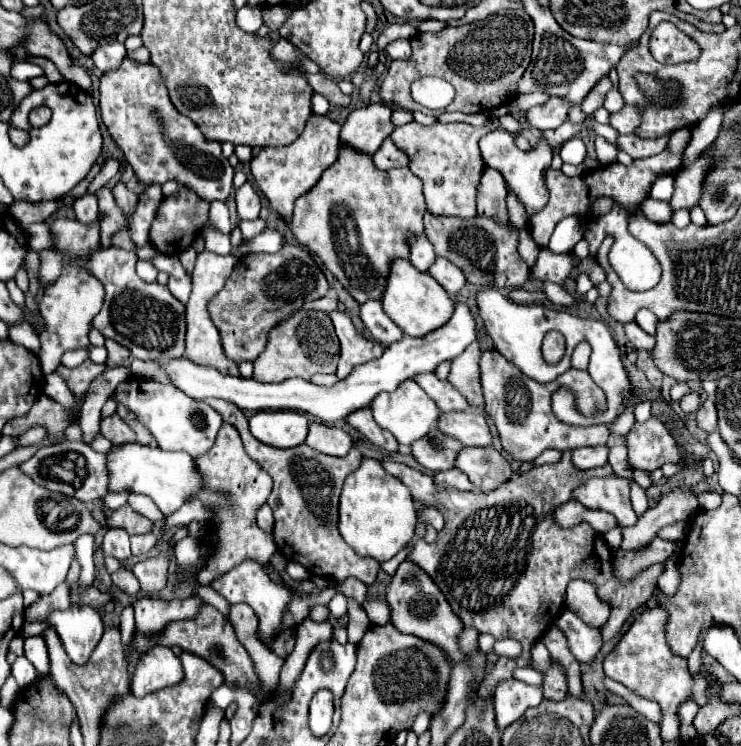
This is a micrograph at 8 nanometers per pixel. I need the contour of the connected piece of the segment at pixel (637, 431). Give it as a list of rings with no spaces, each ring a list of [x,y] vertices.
[[[657,417],[647,423],[635,423],[627,435],[627,447],[633,469],[655,471],[665,463],[681,461],[681,447]]]

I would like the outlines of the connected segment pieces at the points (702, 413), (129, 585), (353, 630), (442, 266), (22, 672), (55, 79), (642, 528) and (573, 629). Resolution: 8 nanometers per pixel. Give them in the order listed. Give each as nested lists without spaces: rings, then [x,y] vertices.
[[[709,397],[697,411],[697,425],[699,429],[711,433],[717,429],[717,409],[715,409],[715,399]]]
[[[119,569],[111,575],[113,579],[113,585],[119,587],[120,590],[124,591],[128,595],[136,595],[139,592],[140,585],[135,575],[129,571],[129,569]]]
[[[349,599],[349,643],[357,645],[365,631],[369,629],[369,617],[365,615],[365,609],[357,605],[353,599]]]
[[[437,257],[435,263],[431,265],[431,277],[437,279],[437,283],[451,295],[451,299],[455,299],[455,295],[463,289],[465,285],[465,275],[459,267],[455,267],[453,263],[449,263],[447,259]]]
[[[24,656],[18,657],[18,660],[12,664],[11,668],[13,677],[15,677],[21,689],[31,687],[33,683],[37,683],[37,679],[45,679],[45,677],[49,677],[49,675],[39,673],[39,671],[37,671]]]
[[[27,57],[27,60],[33,63],[37,63],[43,69],[45,69],[45,75],[47,75],[47,79],[49,79],[50,83],[60,83],[64,81],[64,78],[56,68],[56,66],[48,59],[44,57]]]
[[[675,489],[669,495],[663,495],[661,501],[647,509],[637,525],[623,529],[623,541],[619,545],[621,551],[639,551],[645,549],[659,533],[661,527],[673,525],[677,521],[689,521],[699,509],[697,497],[689,489]]]
[[[563,609],[555,623],[567,635],[571,653],[577,655],[581,663],[593,665],[595,655],[603,647],[599,627],[589,627],[575,611],[569,611],[569,609]]]

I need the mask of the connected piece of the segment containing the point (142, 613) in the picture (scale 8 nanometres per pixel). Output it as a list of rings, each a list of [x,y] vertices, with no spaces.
[[[139,597],[133,603],[135,609],[135,631],[139,633],[157,633],[165,625],[173,623],[175,619],[191,619],[199,615],[199,607],[203,607],[203,599],[189,597],[189,599],[173,599],[161,601],[151,597]]]

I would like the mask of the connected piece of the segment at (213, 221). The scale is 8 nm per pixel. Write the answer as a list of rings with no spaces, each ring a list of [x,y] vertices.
[[[213,201],[210,205],[208,223],[217,227],[223,233],[231,233],[231,223],[229,223],[229,209],[223,201]]]

